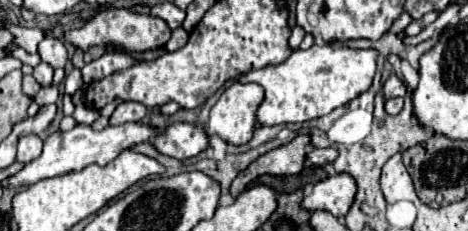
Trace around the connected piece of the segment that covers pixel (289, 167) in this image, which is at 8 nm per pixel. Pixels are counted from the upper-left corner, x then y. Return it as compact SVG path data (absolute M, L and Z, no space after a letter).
M298 135L290 143L272 149L258 157L248 169L244 169L230 185L230 195L238 195L248 183L260 175L296 175L304 167L306 151L310 149L310 135Z

